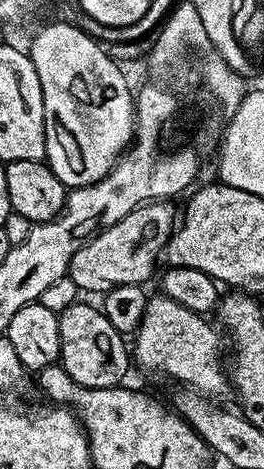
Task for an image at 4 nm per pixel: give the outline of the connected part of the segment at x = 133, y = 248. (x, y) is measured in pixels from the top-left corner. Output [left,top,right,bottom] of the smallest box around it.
[70,200,176,294]

